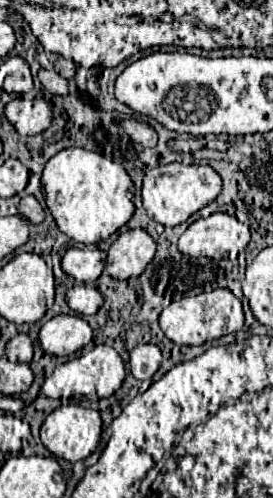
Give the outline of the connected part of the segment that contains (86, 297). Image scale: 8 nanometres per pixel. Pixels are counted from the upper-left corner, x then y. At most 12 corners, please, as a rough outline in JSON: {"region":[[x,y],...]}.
{"region":[[88,285],[68,289],[66,301],[76,315],[94,315],[104,303]]}

